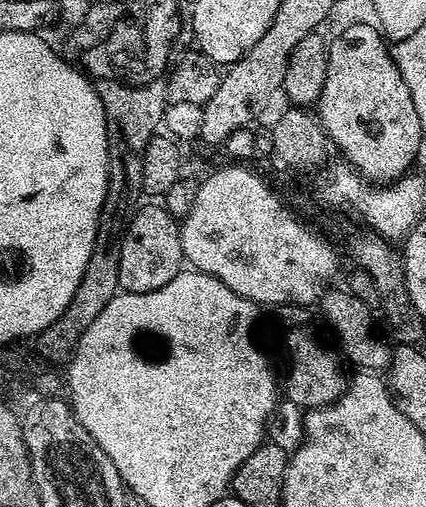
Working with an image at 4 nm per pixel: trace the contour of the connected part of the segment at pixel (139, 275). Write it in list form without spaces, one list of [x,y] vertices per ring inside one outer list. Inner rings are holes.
[[[145,204],[136,211],[126,236],[121,241],[119,287],[124,293],[144,294],[156,291],[179,274],[185,260],[179,227],[178,221],[161,204]]]

